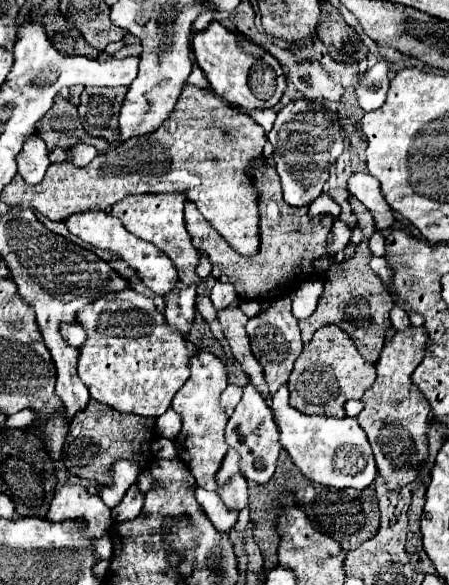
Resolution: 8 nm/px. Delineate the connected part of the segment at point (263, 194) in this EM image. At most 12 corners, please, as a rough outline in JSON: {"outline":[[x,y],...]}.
{"outline":[[273,159],[259,191],[259,253],[241,255],[185,203],[193,247],[241,299],[267,301],[319,277],[333,215],[289,207]]}

